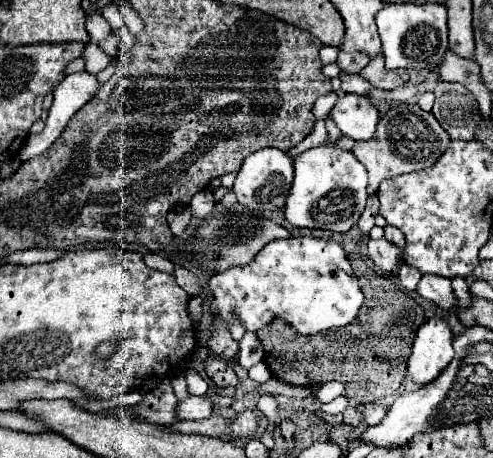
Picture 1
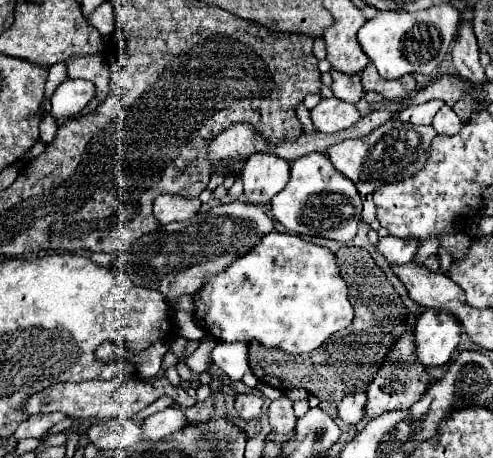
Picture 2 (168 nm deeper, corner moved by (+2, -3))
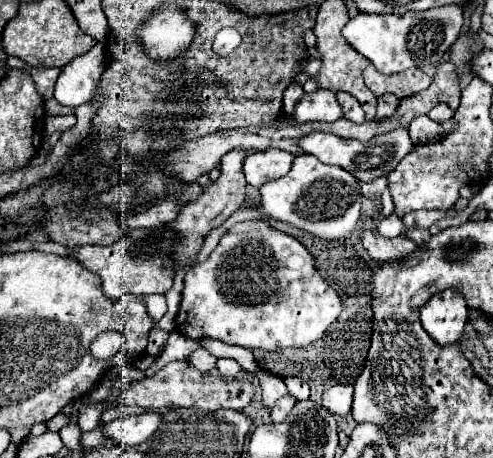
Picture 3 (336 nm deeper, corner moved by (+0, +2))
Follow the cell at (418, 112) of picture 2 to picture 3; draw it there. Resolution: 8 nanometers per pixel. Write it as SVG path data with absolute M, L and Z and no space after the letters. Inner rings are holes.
M420 115L410 123L410 135L414 137L414 145L436 141L442 133L446 133L446 125L434 123L428 115Z

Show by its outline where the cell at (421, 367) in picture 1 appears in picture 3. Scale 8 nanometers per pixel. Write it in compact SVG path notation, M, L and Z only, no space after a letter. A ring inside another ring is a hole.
M442 291L420 309L420 321L424 331L438 345L452 345L458 343L464 333L464 325L468 321L468 305L460 293Z

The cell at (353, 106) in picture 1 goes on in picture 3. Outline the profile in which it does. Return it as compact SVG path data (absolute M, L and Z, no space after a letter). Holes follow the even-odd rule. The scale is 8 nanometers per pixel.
M318 89L314 93L304 93L296 105L294 121L308 123L308 121L326 121L334 123L342 119L342 107L336 95L328 89Z

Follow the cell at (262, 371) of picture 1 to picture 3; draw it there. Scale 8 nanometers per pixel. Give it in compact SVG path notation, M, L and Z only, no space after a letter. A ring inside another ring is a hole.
M225 358L218 359L217 369L221 377L227 379L237 378L240 373L244 372L243 368L235 360Z

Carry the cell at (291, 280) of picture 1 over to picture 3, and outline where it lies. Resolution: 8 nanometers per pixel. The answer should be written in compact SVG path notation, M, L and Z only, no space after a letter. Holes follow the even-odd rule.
M244 221L228 229L210 257L186 273L182 303L176 315L176 329L190 339L214 337L228 345L276 351L284 347L308 347L316 343L340 317L340 313L342 299L322 277L316 259L298 239L270 227L266 221Z

